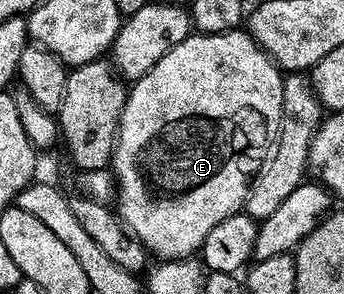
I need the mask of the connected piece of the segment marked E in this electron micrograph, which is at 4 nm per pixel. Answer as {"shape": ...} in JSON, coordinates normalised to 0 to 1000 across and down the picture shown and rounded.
{"shape":[[[683,99],[590,119],[558,112],[523,153],[488,167],[419,262],[387,272],[366,327],[366,354],[349,384],[343,463],[331,483],[331,527],[320,541],[320,568],[337,626],[337,714],[372,779],[407,806],[439,871],[462,867],[471,888],[503,888],[561,871],[584,857],[593,806],[605,806],[605,779],[616,765],[640,765],[651,738],[695,728],[715,701],[715,663],[727,650],[727,612],[747,595],[762,568],[762,544],[782,531],[794,497],[808,480],[808,442],[820,422],[820,276],[826,255],[805,214],[762,170],[753,146],[730,126],[724,102]]]}

